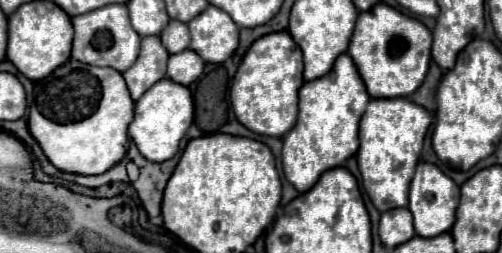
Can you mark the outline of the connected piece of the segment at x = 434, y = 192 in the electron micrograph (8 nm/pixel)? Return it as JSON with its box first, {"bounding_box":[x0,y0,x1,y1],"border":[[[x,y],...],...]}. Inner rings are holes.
{"bounding_box":[410,162,458,236],"border":[[[420,162],[410,184],[410,212],[414,216],[414,230],[418,236],[438,236],[438,232],[448,232],[454,224],[454,212],[458,206],[458,188],[452,178],[448,178],[436,164]]]}

